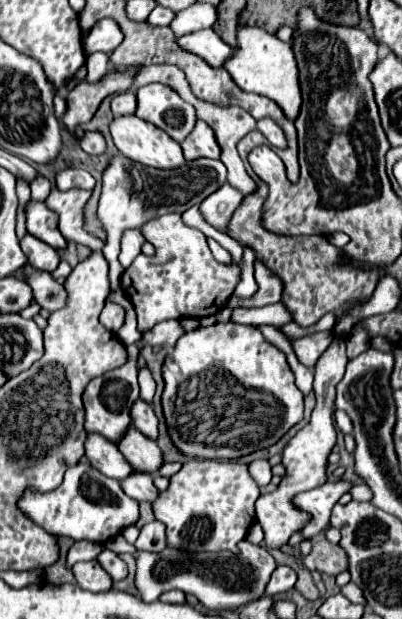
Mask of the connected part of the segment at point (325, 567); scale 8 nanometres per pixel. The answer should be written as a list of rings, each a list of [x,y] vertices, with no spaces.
[[[315,540],[311,552],[303,556],[303,564],[309,570],[337,576],[339,572],[347,570],[347,554],[339,544],[331,544],[327,540]]]

